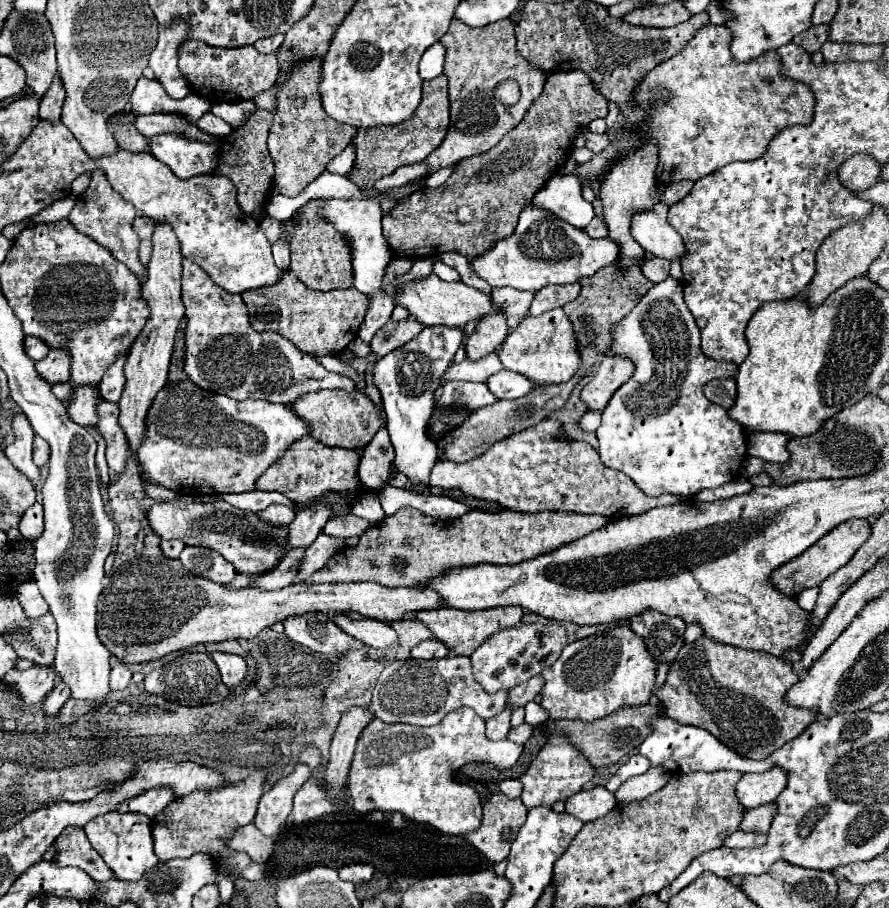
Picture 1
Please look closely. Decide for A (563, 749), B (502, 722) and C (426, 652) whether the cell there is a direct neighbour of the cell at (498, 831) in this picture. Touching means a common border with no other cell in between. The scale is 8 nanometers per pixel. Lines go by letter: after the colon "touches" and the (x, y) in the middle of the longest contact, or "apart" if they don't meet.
A: touches (524, 804)
B: apart
C: apart

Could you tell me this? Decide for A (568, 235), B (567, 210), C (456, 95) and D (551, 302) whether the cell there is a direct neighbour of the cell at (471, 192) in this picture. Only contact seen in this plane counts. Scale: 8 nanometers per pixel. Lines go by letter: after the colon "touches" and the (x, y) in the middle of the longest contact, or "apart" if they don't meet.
A: touches (506, 236)
B: touches (543, 185)
C: touches (511, 129)
D: apart

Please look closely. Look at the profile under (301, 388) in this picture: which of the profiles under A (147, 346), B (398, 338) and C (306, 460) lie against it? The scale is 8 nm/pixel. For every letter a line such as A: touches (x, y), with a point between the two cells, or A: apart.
A: touches (180, 288)
B: apart
C: apart

